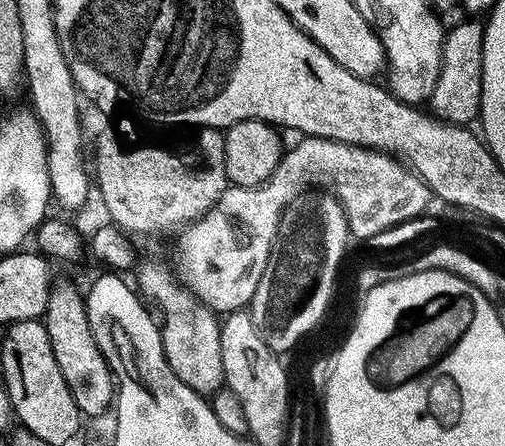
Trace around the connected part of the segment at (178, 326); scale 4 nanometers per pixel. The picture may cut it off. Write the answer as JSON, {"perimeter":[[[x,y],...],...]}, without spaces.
{"perimeter":[[[163,262],[138,263],[139,286],[137,290],[144,299],[156,298],[159,301],[161,317],[161,333],[163,335],[163,351],[167,357],[169,368],[173,368],[173,376],[181,380],[181,384],[189,384],[193,392],[204,396],[214,396],[218,390],[224,389],[223,365],[221,364],[221,340],[219,339],[220,319],[215,311],[191,293],[176,277],[176,272],[170,265]]]}

